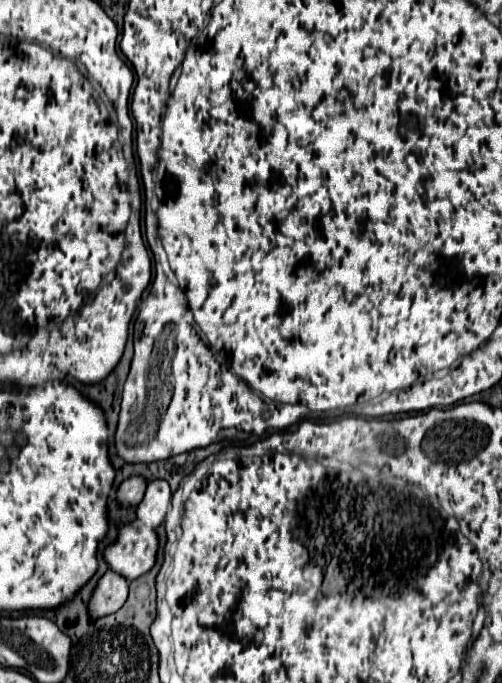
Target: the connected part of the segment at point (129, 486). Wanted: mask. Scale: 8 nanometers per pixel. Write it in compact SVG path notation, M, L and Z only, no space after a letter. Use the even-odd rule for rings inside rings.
M129 477L125 479L113 495L113 501L121 507L133 507L143 499L145 493L145 479L143 477Z

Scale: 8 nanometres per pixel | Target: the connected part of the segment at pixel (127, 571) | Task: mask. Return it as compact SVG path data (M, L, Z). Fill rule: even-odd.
M137 519L123 525L117 533L117 539L103 551L103 559L109 569L129 581L147 573L155 563L155 555L157 533Z

